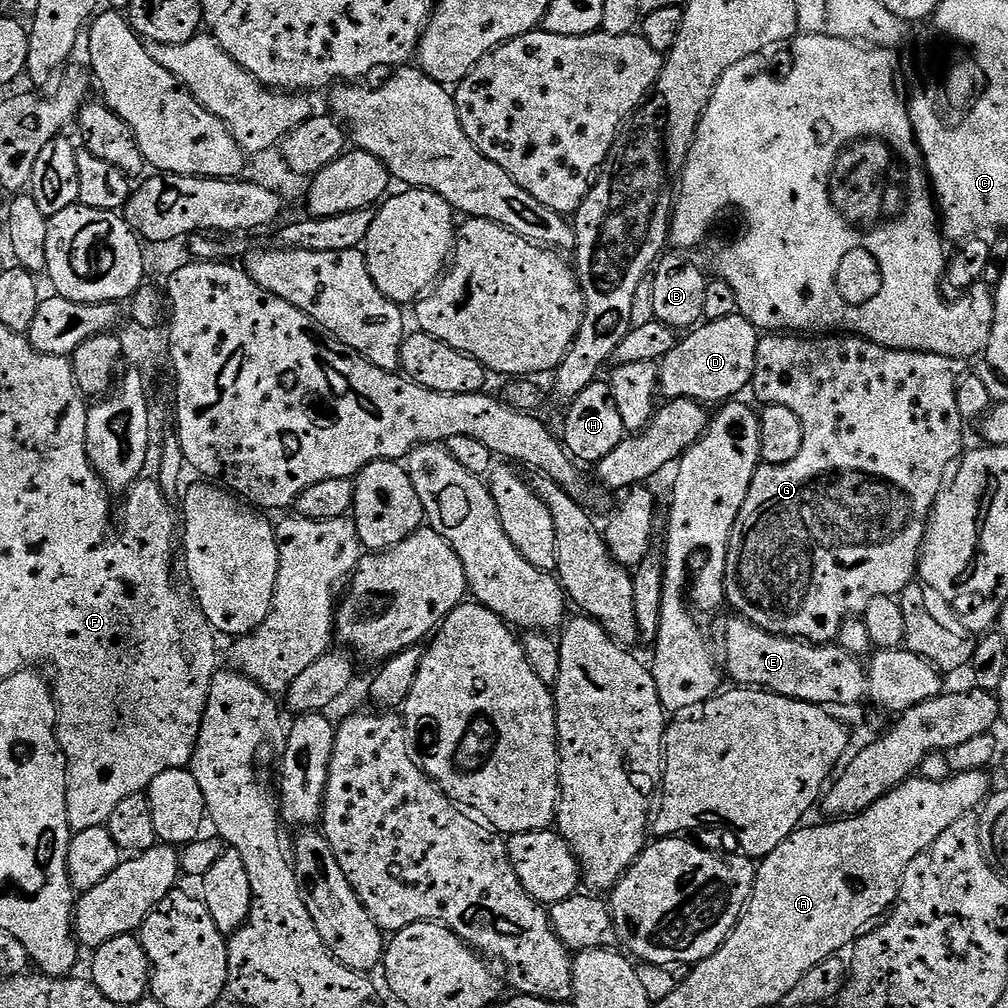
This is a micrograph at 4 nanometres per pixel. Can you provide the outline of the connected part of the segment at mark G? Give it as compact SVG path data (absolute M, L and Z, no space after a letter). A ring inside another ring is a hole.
M804 334L761 335L758 342L758 358L754 358L750 392L761 400L761 405L786 406L786 410L794 410L794 414L798 414L802 422L802 450L798 450L798 454L785 464L761 463L750 482L750 494L746 494L742 510L738 510L738 518L730 534L724 579L724 598L727 607L732 607L737 617L746 619L775 636L795 636L808 640L811 644L831 644L839 637L842 622L863 617L866 606L870 606L874 598L899 597L904 587L917 579L920 553L924 547L924 536L928 533L928 519L932 517L932 507L936 505L940 489L949 475L950 466L959 461L966 448L966 421L958 410L956 397L956 387L966 372L964 367L966 364L963 360L955 360L933 352L894 350L851 334L828 334L823 338L809 338ZM940 448L952 449L944 453Z

